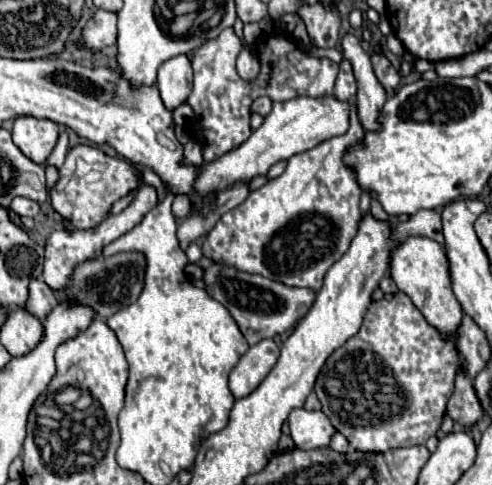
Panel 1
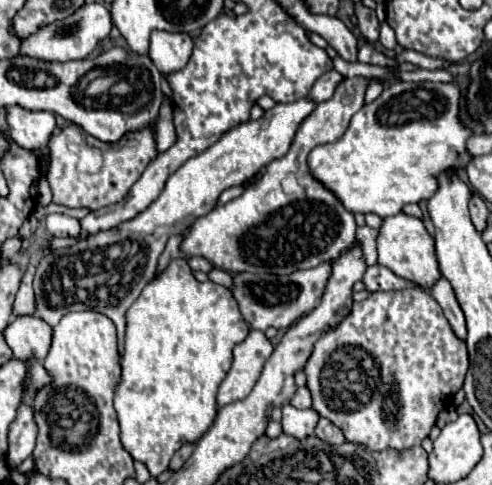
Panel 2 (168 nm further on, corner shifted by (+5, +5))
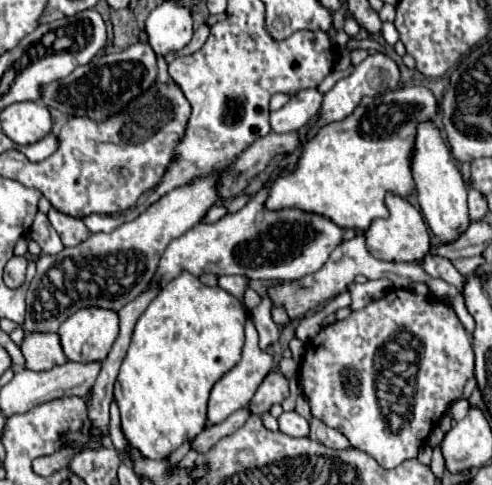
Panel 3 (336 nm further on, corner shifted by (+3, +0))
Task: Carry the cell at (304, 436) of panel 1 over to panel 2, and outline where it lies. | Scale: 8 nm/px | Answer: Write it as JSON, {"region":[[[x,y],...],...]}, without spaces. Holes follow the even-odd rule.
{"region":[[[290,404],[282,406],[282,428],[286,434],[290,434],[294,438],[312,436],[316,422],[318,422],[318,414],[312,408],[300,410]]]}

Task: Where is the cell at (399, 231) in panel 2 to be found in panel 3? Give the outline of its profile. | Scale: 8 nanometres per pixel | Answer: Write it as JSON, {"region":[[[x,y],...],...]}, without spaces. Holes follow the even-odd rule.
{"region":[[[388,193],[386,197],[386,207],[390,211],[388,219],[374,219],[372,225],[364,231],[366,237],[366,247],[370,255],[374,255],[380,261],[390,261],[390,263],[414,263],[426,257],[430,249],[430,235],[428,227],[424,223],[422,213],[410,205],[410,201],[396,197]]]}

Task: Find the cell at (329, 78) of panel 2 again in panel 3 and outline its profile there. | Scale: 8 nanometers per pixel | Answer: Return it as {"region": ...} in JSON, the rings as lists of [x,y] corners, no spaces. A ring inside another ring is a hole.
{"region":[[[304,89],[294,95],[282,109],[270,113],[270,125],[274,133],[288,133],[298,131],[300,127],[308,125],[322,105],[322,93],[318,89]]]}

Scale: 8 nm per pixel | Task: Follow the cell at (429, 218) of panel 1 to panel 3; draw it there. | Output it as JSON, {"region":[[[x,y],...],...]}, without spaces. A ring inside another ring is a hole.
{"region":[[[360,235],[360,237],[354,237],[354,239],[344,241],[342,245],[338,245],[338,247],[332,251],[330,259],[320,267],[320,271],[316,271],[316,273],[312,273],[312,275],[306,275],[304,279],[296,279],[296,281],[286,281],[286,283],[270,285],[270,287],[266,289],[266,297],[270,297],[270,301],[272,301],[274,307],[276,307],[276,305],[284,307],[286,313],[288,313],[288,317],[290,317],[290,321],[292,321],[292,319],[302,319],[308,311],[314,311],[314,309],[322,307],[326,301],[330,301],[330,299],[336,297],[338,293],[346,291],[348,285],[354,281],[356,275],[364,275],[366,279],[380,279],[380,277],[386,277],[386,279],[390,279],[396,287],[404,287],[404,289],[408,289],[412,283],[424,283],[424,285],[428,287],[430,295],[432,295],[434,299],[446,303],[446,305],[448,305],[448,299],[460,295],[460,291],[458,291],[454,285],[450,285],[450,283],[446,283],[446,281],[442,281],[442,279],[430,277],[430,275],[422,269],[422,265],[418,265],[418,263],[386,263],[386,261],[374,259],[372,255],[368,255],[364,235]]]}

